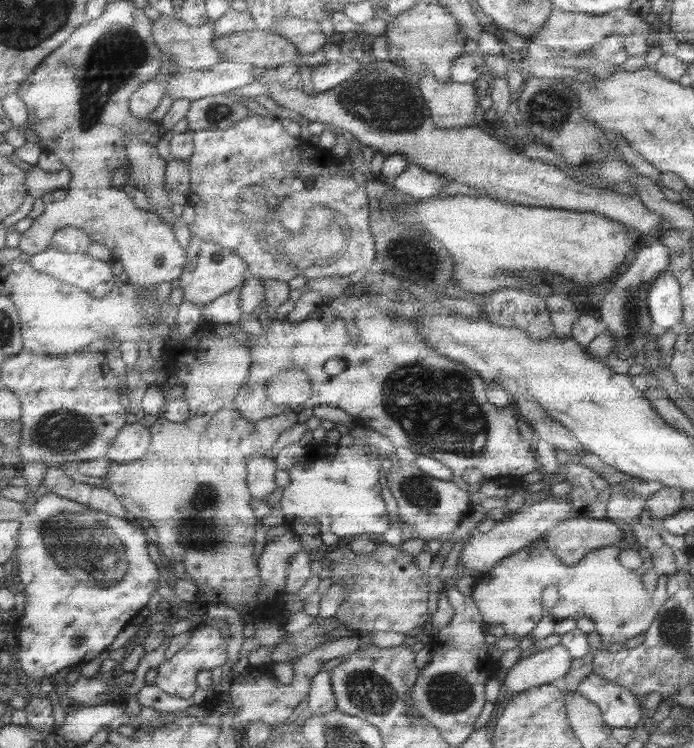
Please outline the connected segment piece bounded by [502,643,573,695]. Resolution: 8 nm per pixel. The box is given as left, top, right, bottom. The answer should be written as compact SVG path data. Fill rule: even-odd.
M561 643L542 651L538 650L533 655L520 658L516 664L502 673L502 681L509 693L516 695L529 688L544 684L551 684L557 678L563 678L570 670L573 658Z

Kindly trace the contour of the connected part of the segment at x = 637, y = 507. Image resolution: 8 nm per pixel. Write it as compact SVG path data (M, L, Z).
M655 481L640 482L640 484L624 482L624 484L614 485L606 506L606 520L622 525L624 528L636 525L647 499L662 488L664 485Z

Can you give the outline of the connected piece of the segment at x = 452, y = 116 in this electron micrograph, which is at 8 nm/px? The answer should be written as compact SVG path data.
M432 74L415 79L428 115L441 130L474 125L479 99L470 84L440 83Z

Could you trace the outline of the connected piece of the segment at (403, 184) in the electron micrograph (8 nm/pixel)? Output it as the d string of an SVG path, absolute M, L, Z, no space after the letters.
M408 164L406 170L394 180L393 187L415 200L421 200L436 196L440 187L448 183L436 172L431 173L419 165Z

